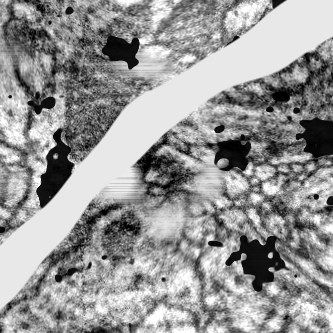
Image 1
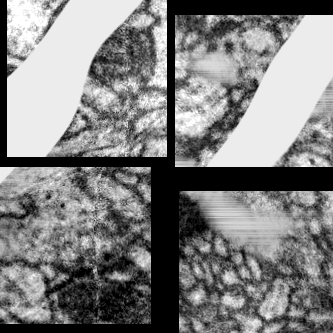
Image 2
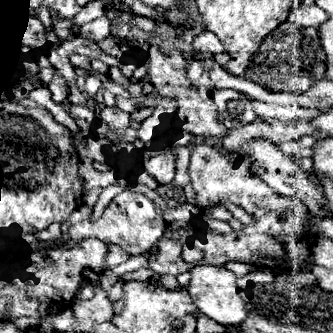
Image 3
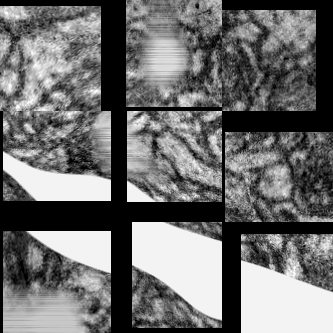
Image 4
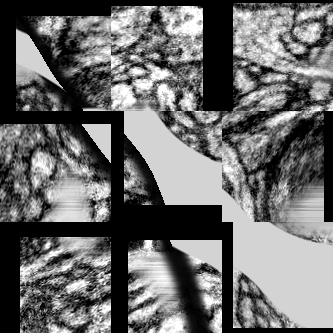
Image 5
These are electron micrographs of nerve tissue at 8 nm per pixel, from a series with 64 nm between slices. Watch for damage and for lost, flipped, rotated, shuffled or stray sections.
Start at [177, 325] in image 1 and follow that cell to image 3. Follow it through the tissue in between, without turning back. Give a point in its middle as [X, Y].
[211, 289]

